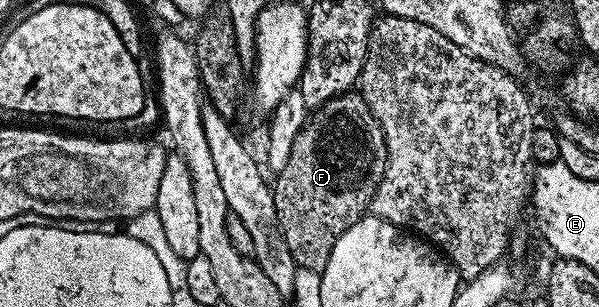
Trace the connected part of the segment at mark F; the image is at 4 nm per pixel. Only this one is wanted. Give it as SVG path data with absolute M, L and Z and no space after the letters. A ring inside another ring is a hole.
M358 92L344 93L309 115L298 138L294 138L294 146L290 146L286 166L275 173L276 184L274 180L271 185L278 226L299 269L324 272L338 238L369 213L384 170L384 132ZM336 105L345 105L352 118L368 126L368 134L378 148L368 152L368 144L356 144L348 136L348 120L340 120L344 128L334 126Z

